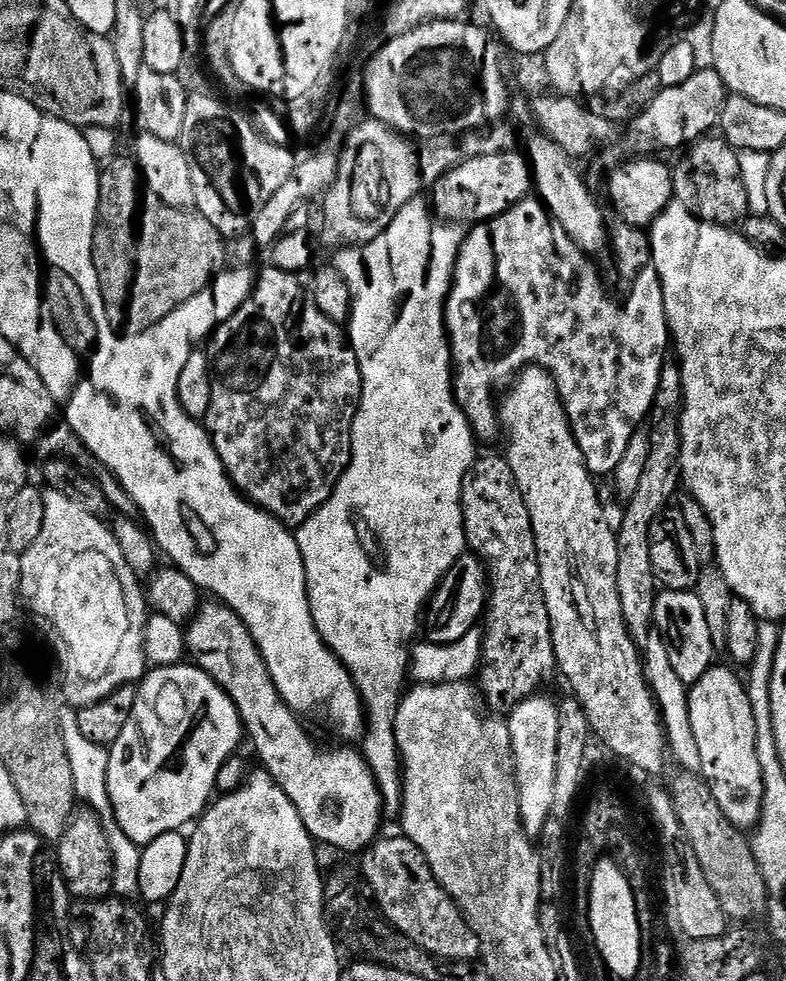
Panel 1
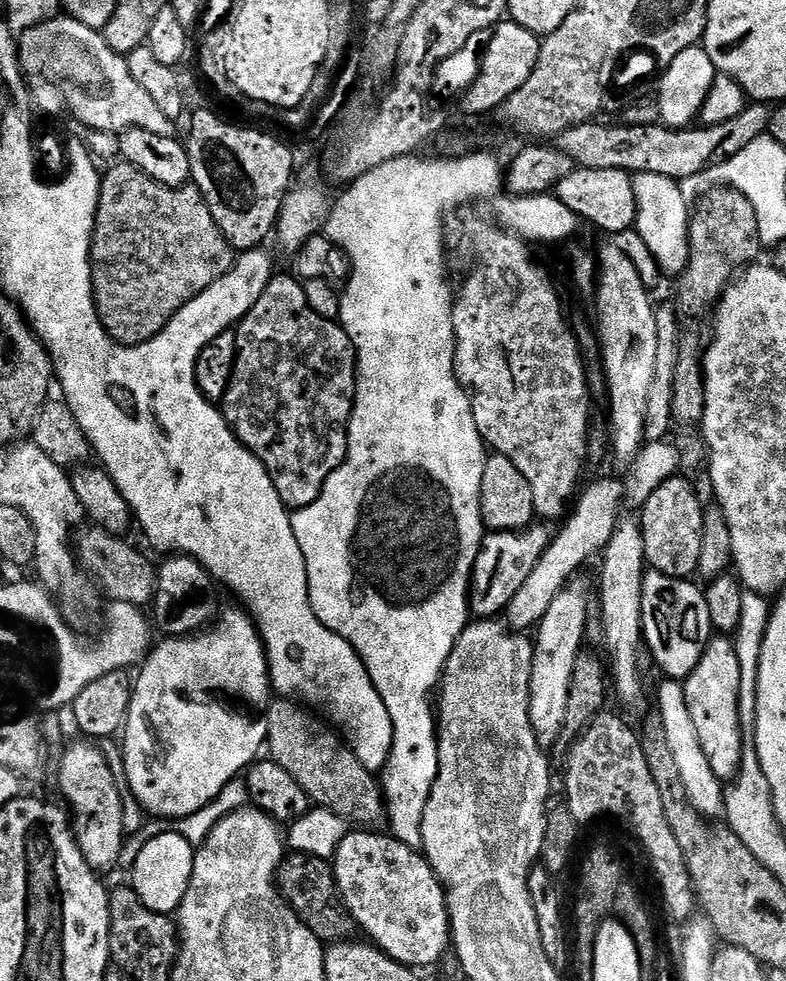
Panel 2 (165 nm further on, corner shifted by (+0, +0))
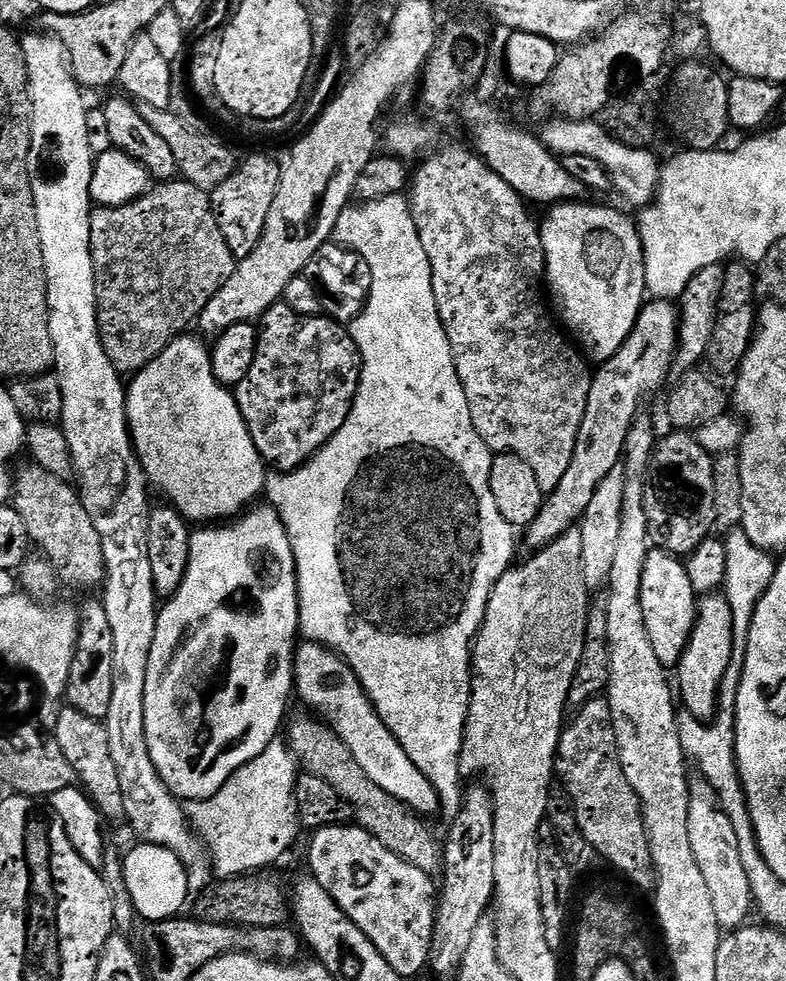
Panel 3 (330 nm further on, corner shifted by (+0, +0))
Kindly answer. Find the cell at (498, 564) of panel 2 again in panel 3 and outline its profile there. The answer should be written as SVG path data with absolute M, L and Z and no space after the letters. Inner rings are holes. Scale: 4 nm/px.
M649 299L640 310L640 317L636 320L630 338L626 338L626 342L620 347L618 354L614 354L614 358L603 361L595 369L590 386L590 398L586 402L586 414L582 418L582 426L578 430L578 442L574 446L574 458L570 458L570 466L566 469L562 482L558 482L555 490L545 499L538 518L534 518L534 522L529 524L526 529L529 549L544 548L573 527L583 517L586 506L590 506L590 498L594 498L602 478L606 478L606 474L610 474L621 465L622 457L628 446L628 435L632 429L632 423L642 412L640 403L651 392L658 391L663 386L664 379L669 379L672 371L672 359L676 357L676 337L679 330L680 317L677 305L671 300Z

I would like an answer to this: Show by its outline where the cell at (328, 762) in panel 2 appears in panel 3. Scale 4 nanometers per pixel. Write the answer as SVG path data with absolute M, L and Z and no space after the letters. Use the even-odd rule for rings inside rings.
M309 716L310 718L298 718L288 728L286 728L286 736L288 732L288 744L294 752L294 757L303 771L310 776L322 778L324 782L328 782L342 799L351 804L354 811L354 818L357 825L367 830L372 837L378 838L382 842L382 846L386 846L394 854L398 854L404 861L410 862L414 866L418 866L420 870L428 875L435 875L443 865L443 853L441 845L437 844L435 838L424 824L425 821L416 815L412 809L405 806L404 803L398 802L392 795L387 794L380 786L370 782L365 770L354 759L354 754L351 754L349 747L346 746L335 731L333 731L327 723Z

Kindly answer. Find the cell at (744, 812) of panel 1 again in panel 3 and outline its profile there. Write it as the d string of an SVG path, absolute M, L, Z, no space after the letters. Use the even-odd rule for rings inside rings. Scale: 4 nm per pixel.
M722 594L699 597L696 605L696 621L688 639L680 663L674 668L674 684L678 689L678 700L696 722L708 722L717 715L721 703L720 683L728 676L728 667L734 664L734 618L730 602Z

